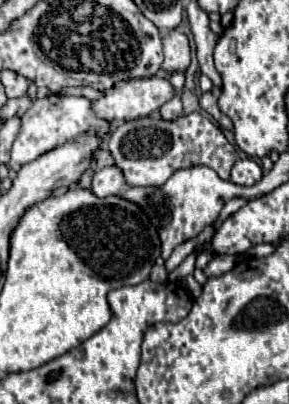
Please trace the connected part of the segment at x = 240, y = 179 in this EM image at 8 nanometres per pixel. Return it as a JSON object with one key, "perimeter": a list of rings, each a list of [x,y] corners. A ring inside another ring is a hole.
{"perimeter":[[[240,159],[236,161],[236,165],[232,167],[232,177],[230,181],[236,185],[254,185],[262,179],[262,169],[254,159]]]}

